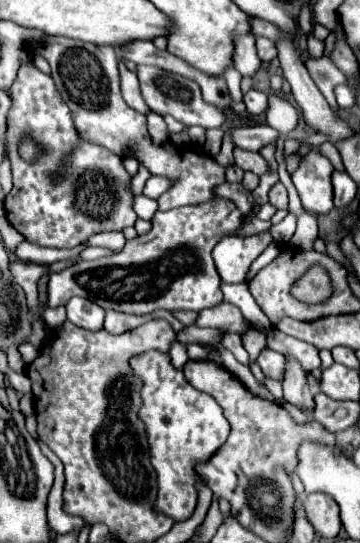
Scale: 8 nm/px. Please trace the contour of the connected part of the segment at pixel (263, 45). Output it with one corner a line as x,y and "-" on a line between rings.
259,36
259,38
257,38
257,54
259,54
259,58
261,58
263,62
271,62
271,60
277,56
277,46
275,46
275,42
269,40
269,38

